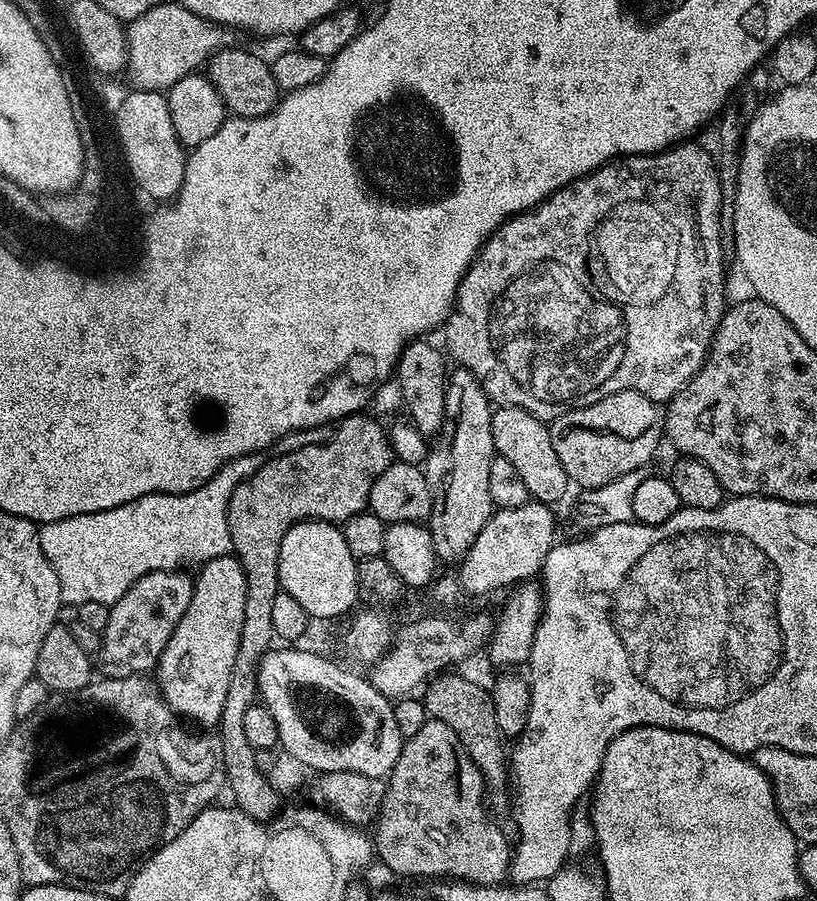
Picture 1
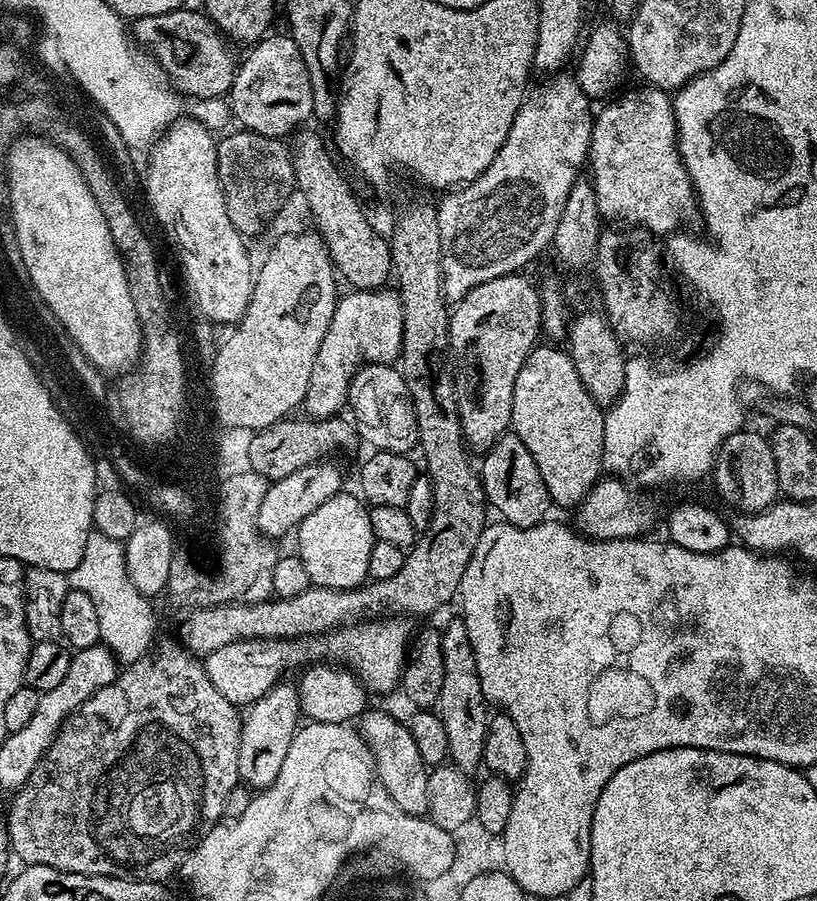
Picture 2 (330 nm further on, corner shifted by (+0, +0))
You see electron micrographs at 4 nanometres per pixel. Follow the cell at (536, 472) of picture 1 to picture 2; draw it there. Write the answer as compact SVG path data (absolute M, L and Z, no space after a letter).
M537 346L514 378L511 431L530 450L555 507L575 510L590 494L604 468L605 409L586 390L563 347Z

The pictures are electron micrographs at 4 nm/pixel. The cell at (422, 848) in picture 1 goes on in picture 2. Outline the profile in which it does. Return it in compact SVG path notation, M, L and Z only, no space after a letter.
M463 619L452 620L441 631L441 652L444 677L438 703L438 713L445 723L449 739L447 759L456 768L472 774L481 767L488 733L490 705L482 694L480 665L474 658L474 646L470 646L470 634Z

